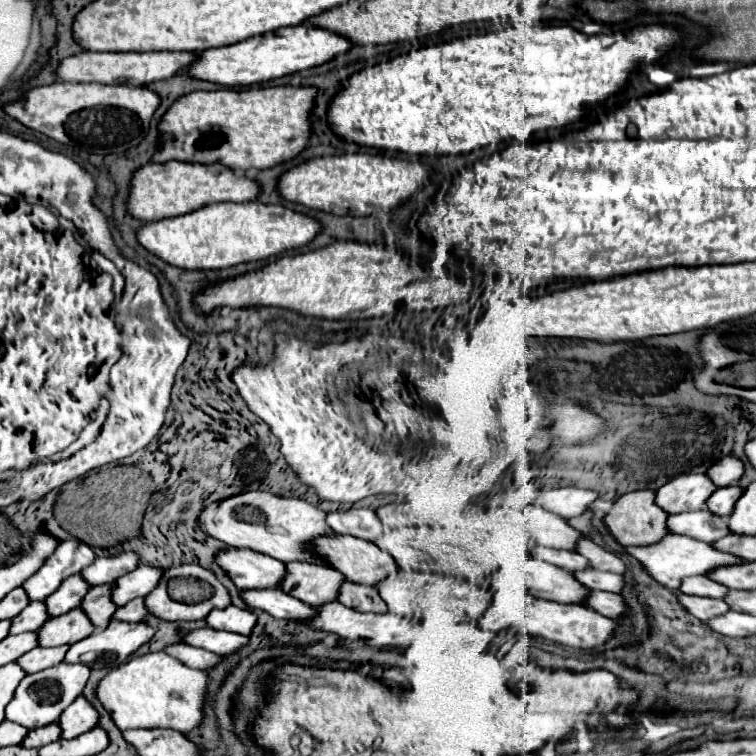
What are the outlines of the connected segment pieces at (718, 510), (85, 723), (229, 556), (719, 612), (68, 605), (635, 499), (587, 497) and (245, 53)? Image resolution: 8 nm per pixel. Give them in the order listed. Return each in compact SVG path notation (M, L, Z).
M741 486L717 488L717 492L713 492L713 496L707 500L707 508L717 516L729 516L733 512L739 496L743 496Z
M79 696L59 718L59 724L63 730L61 738L67 738L67 740L77 738L79 734L85 734L91 728L95 728L97 722L99 722L99 712L95 710L95 706L85 696Z
M229 548L217 556L217 564L229 572L231 580L239 588L281 588L283 576L287 576L287 566L271 556Z
M679 594L679 602L685 606L685 610L689 614L693 614L695 618L699 618L701 622L709 622L715 616L723 616L723 612L729 612L729 608L727 608L727 604L723 604L723 600Z
M75 574L71 578L67 578L59 590L55 590L51 596L47 596L45 604L51 616L59 616L65 614L73 608L79 608L79 604L83 602L83 596L91 590L91 586L83 580L81 574Z
M637 490L637 492L629 492L629 494L621 496L613 504L611 512L605 516L605 524L607 524L609 532L617 538L619 544L623 544L623 546L649 546L649 544L663 540L663 536L669 534L667 518L669 518L669 514L663 512L655 504L653 490Z
M553 488L553 490L541 490L537 492L533 504L539 504L547 508L549 512L555 512L563 516L565 520L581 516L591 508L591 504L597 500L597 492L583 490L583 488Z
M299 26L299 28L281 28L279 32L267 32L263 36L253 36L239 44L211 48L199 54L195 64L191 64L189 76L209 80L223 86L251 86L269 82L287 74L295 74L307 68L315 68L331 62L339 54L345 54L355 44L341 34L329 32L317 26Z

